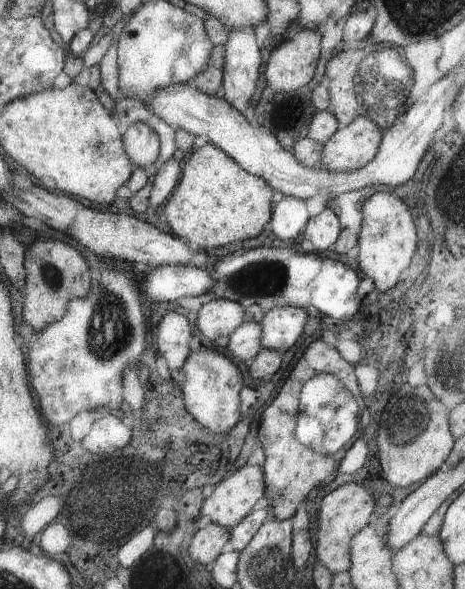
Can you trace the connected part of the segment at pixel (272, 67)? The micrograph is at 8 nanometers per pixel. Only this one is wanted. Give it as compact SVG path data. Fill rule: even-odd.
M301 29L299 33L291 33L289 39L285 39L279 47L275 45L267 57L267 85L265 89L273 89L277 93L291 93L301 87L305 87L313 77L317 75L317 63L321 57L321 33L311 29Z

